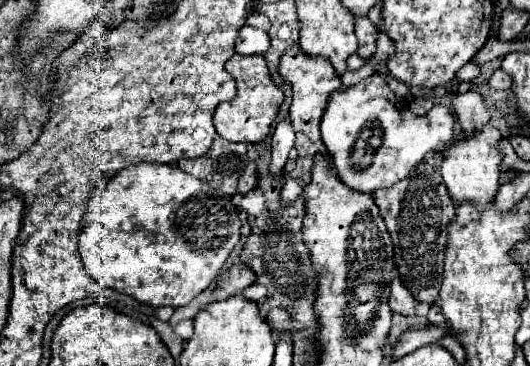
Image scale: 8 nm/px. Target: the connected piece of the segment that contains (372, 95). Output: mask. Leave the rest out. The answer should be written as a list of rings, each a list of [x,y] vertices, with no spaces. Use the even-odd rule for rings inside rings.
[[[373,74],[355,86],[341,86],[333,92],[331,102],[327,102],[323,120],[321,120],[321,136],[323,142],[333,156],[333,164],[341,176],[341,180],[359,192],[375,192],[379,188],[389,188],[403,178],[423,160],[427,152],[443,152],[455,134],[455,118],[449,108],[435,104],[425,116],[415,116],[405,104],[397,104],[395,94],[389,90],[383,76]]]

